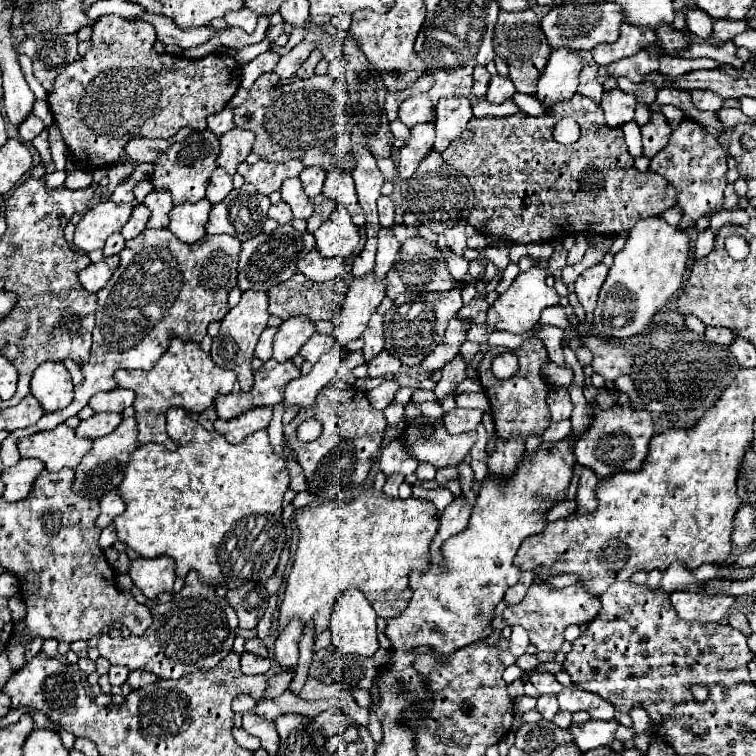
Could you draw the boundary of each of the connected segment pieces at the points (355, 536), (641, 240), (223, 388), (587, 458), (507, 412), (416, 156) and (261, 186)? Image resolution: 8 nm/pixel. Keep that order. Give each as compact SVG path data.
M366 489L352 501L328 501L318 507L304 507L296 515L296 523L300 527L300 543L294 555L292 571L288 575L288 585L284 593L284 601L280 605L280 631L288 625L290 619L298 617L304 623L314 621L316 633L322 633L330 621L330 609L344 593L346 587L354 585L362 589L368 601L372 601L374 611L382 619L398 617L408 605L412 591L408 585L408 575L414 565L428 565L428 549L438 531L438 509L432 501L426 499L392 499L382 491Z
M662 217L638 221L628 231L624 249L614 255L614 263L600 289L594 329L602 335L612 335L608 339L626 341L650 327L652 317L680 289L686 269L692 263L692 247L690 235L680 227L668 225Z
M172 339L168 351L150 371L116 371L116 381L120 387L128 387L136 393L134 409L138 421L140 443L162 443L166 449L174 451L176 443L166 433L166 411L170 407L182 407L192 413L206 411L218 395L232 393L236 383L236 373L218 367L208 353L204 353L196 343L184 345L180 339Z
M618 393L620 405L608 411L598 409L596 419L590 429L576 441L574 455L576 463L592 469L600 477L608 477L618 471L638 471L644 465L648 453L648 441L656 433L652 415L646 409L630 409L630 399L624 393Z
M526 337L528 341L524 341L514 353L518 357L518 375L510 381L498 381L494 377L494 373L490 371L490 363L496 355L500 353L508 353L506 347L488 347L484 361L478 367L478 375L480 375L480 383L484 387L484 393L490 399L492 405L492 417L496 423L496 435L502 439L510 439L512 435L520 435L522 439L528 437L530 433L544 433L548 429L548 425L552 423L550 419L550 411L546 405L546 393L548 393L548 383L544 381L540 369L544 367L544 363L548 361L548 351L542 345L540 339L536 337Z
M418 125L412 127L412 137L408 145L398 153L398 175L408 179L414 175L420 161L432 151L434 145L434 127L432 125Z
M260 159L254 165L242 163L238 167L238 173L246 179L246 183L254 185L258 193L270 195L272 191L278 191L286 179L298 177L302 169L304 169L304 163L300 159L292 159L288 163L270 163Z

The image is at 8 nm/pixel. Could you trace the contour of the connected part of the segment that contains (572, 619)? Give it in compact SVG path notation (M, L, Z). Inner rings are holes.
M534 583L524 601L520 605L510 605L504 611L504 619L508 625L522 625L528 635L530 643L538 647L538 651L554 651L558 653L564 643L564 631L568 625L586 625L596 617L600 611L600 599L596 595L590 595L580 585L564 587L564 589L552 589L546 583Z

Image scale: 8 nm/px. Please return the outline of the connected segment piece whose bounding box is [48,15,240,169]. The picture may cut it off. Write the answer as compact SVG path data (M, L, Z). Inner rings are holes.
M104 15L92 29L92 47L80 61L72 63L56 77L56 89L48 95L54 121L60 125L62 137L82 169L100 169L122 163L124 145L132 137L174 137L182 127L204 129L206 117L222 111L240 87L240 65L234 57L212 53L202 59L186 59L182 55L156 53L156 33L144 21L128 21L118 15Z

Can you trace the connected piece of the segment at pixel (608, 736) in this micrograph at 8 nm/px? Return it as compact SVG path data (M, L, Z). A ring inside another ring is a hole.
M586 721L578 725L570 725L568 731L574 737L574 743L582 751L592 751L596 747L608 745L614 741L614 731L618 727L618 721Z

